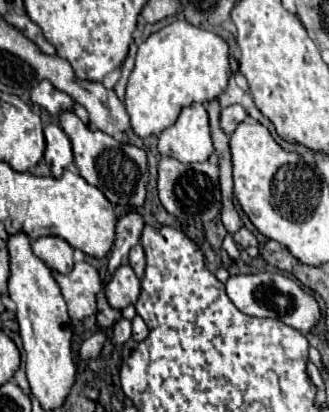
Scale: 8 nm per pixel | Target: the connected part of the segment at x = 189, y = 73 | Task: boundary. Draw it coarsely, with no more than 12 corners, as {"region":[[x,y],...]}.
{"region":[[175,20],[139,44],[131,130],[157,136],[219,98],[227,42]]}

